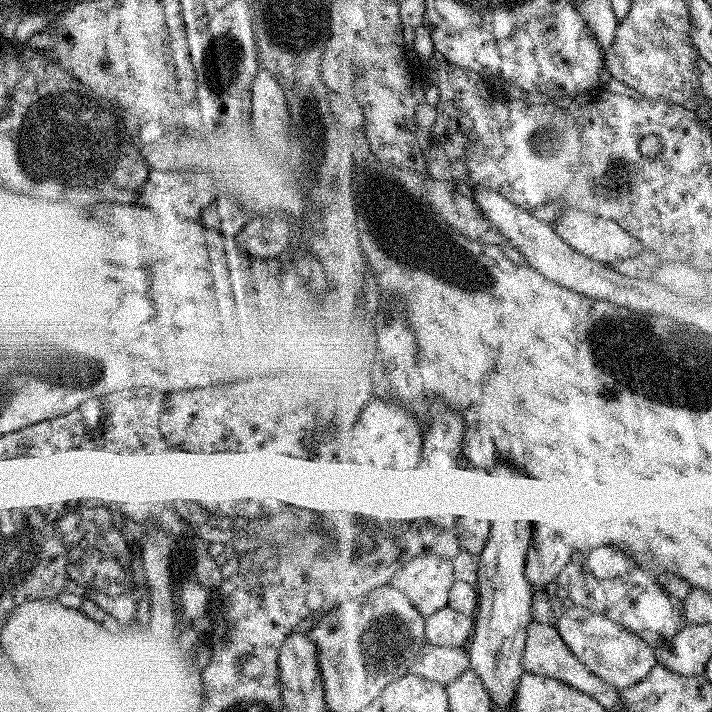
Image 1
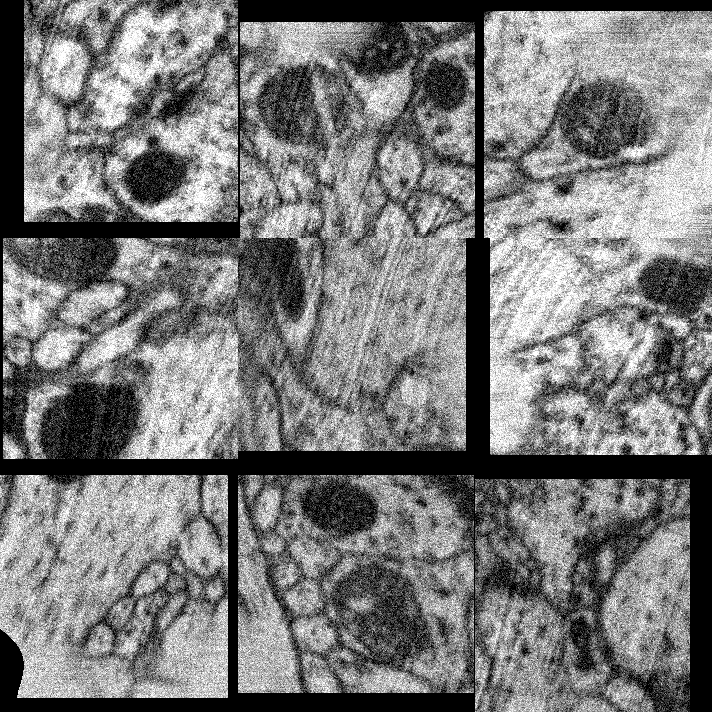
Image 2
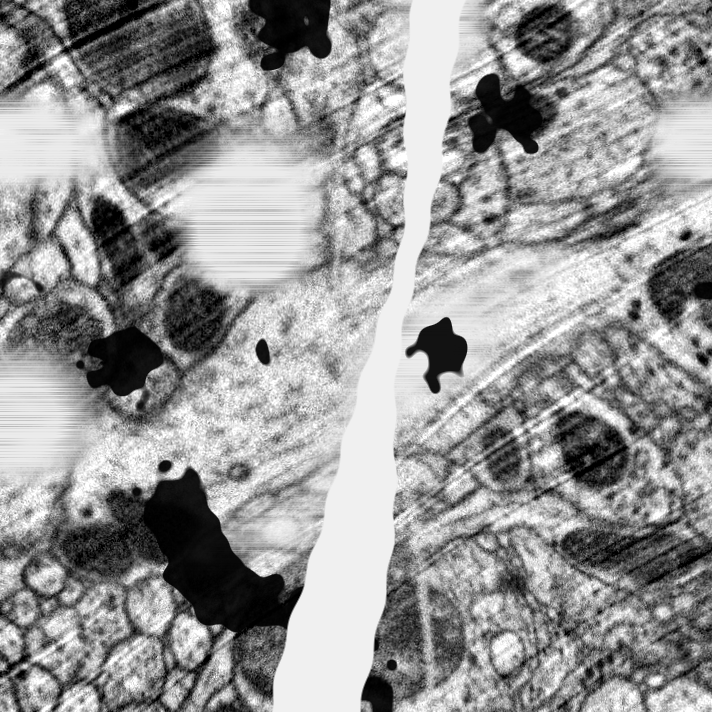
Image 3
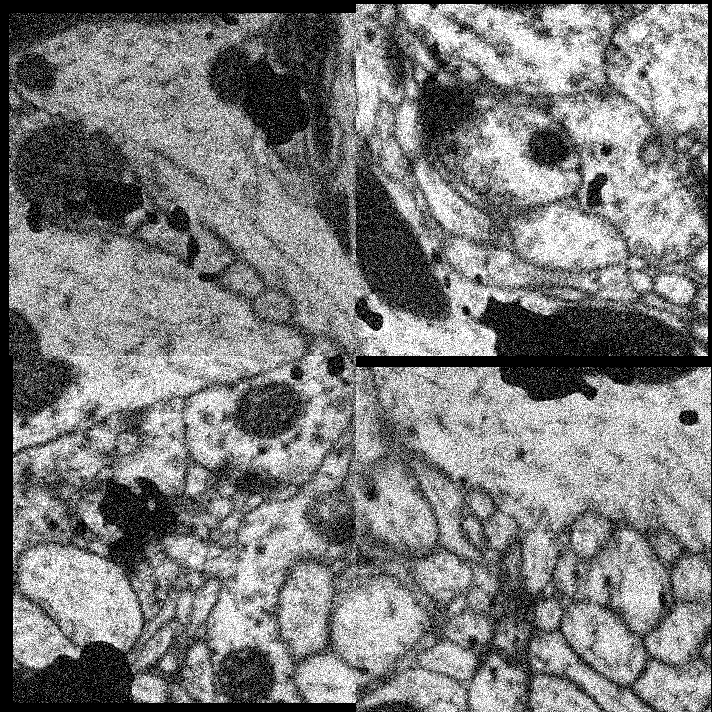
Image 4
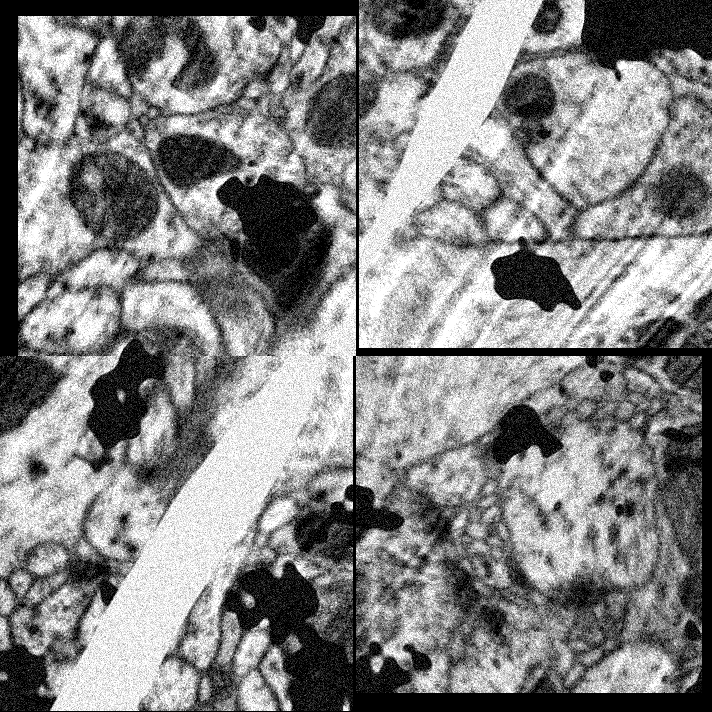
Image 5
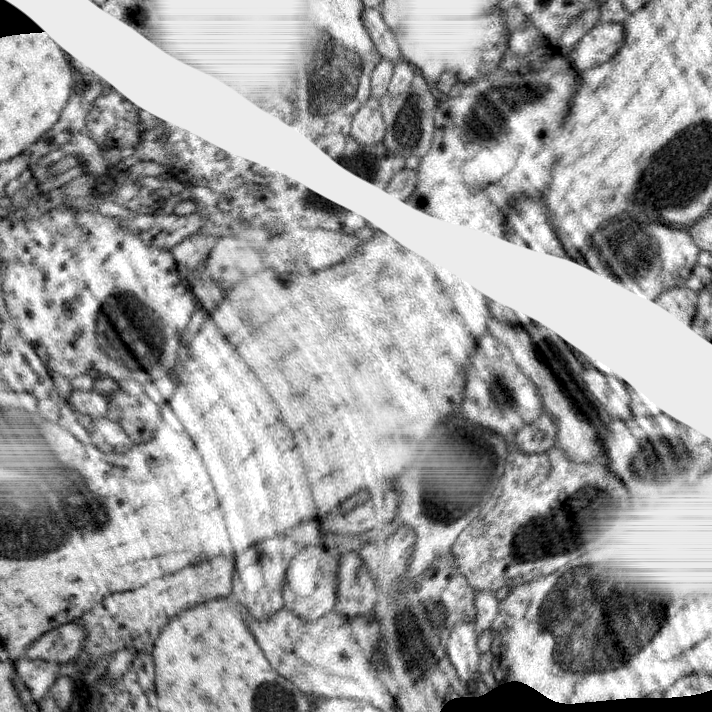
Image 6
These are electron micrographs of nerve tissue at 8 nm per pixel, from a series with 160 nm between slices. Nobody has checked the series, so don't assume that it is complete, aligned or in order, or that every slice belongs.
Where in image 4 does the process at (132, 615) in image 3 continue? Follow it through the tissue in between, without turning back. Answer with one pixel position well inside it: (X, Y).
(611, 648)

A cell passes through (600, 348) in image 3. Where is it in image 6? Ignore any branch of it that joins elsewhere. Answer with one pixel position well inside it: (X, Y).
(138, 417)

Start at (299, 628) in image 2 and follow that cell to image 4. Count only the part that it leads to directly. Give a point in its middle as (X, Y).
(447, 658)

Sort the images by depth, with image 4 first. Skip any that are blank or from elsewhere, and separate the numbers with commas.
4, 1, 2, 5, 6, 3

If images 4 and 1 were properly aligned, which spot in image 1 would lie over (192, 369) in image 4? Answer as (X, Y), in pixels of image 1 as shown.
(162, 357)

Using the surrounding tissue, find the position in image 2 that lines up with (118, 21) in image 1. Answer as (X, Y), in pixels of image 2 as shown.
(539, 23)

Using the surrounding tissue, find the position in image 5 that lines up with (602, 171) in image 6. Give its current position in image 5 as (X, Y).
(56, 434)

